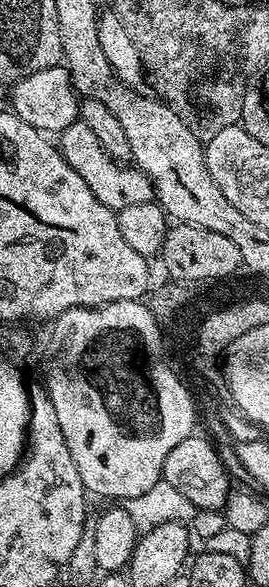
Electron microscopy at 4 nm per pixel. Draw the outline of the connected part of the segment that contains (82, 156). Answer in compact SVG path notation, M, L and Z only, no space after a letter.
M81 121L68 125L68 129L60 132L60 150L62 155L84 177L88 189L96 193L96 201L104 201L114 212L124 209L127 203L149 203L155 198L152 181L137 167L133 165L123 165L119 160L114 159L104 151L104 145L96 141L96 136L92 134L92 129Z

